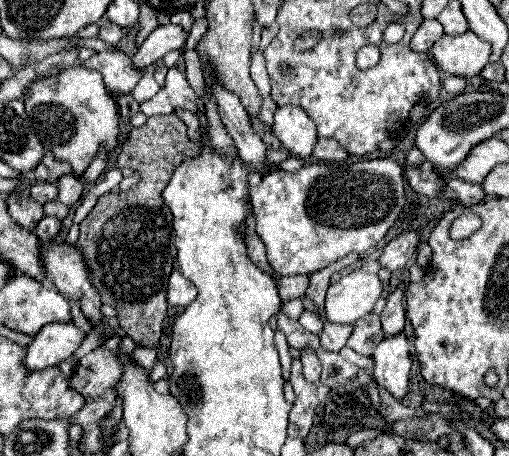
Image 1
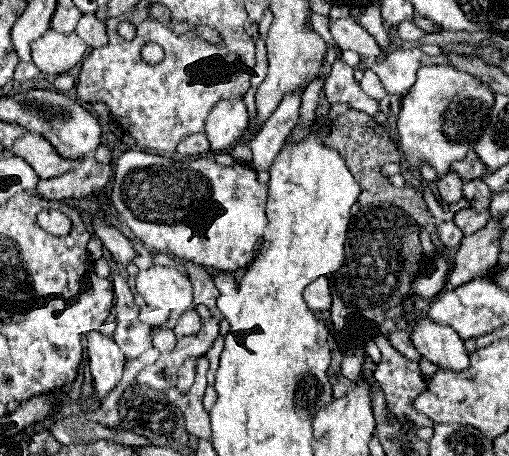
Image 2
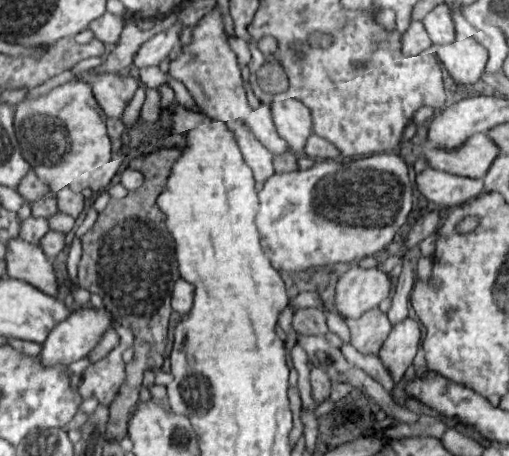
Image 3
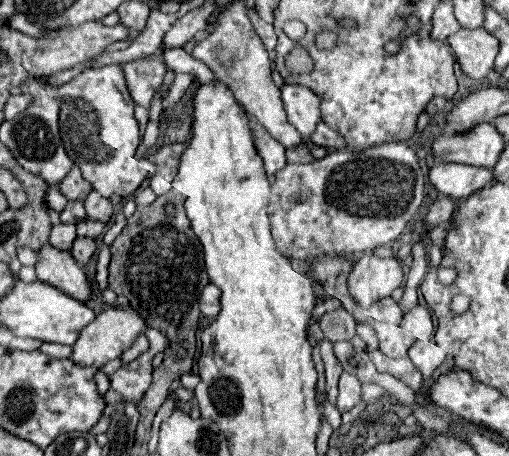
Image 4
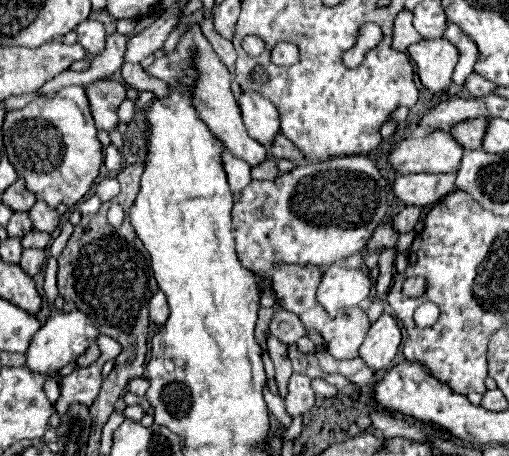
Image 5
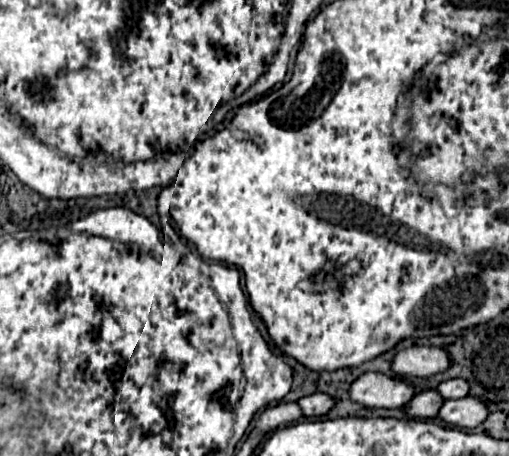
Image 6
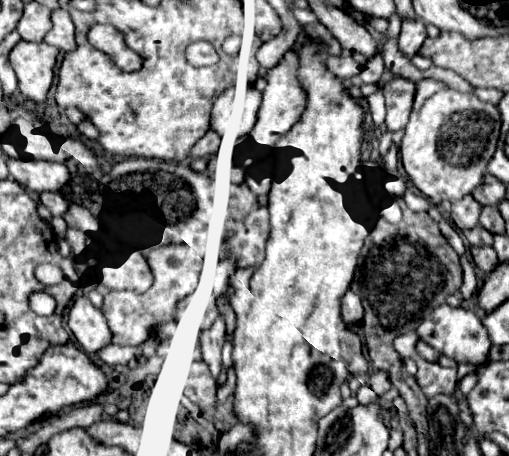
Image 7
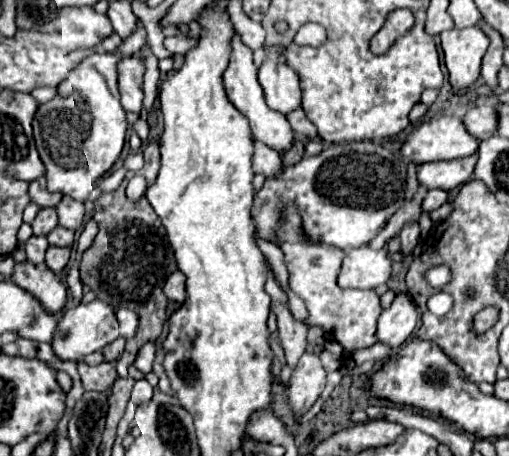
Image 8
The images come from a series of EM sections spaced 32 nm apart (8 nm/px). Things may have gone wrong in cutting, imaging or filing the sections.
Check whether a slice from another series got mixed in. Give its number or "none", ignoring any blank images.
6

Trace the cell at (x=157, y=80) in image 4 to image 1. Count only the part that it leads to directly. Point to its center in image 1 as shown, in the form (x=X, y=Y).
(x=116, y=69)

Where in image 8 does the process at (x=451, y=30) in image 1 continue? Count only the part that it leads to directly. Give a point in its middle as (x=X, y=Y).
(x=464, y=12)

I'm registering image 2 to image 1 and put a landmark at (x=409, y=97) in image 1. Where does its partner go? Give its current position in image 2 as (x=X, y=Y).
(x=110, y=93)

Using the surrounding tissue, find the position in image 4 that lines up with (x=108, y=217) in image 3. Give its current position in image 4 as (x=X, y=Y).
(x=136, y=220)

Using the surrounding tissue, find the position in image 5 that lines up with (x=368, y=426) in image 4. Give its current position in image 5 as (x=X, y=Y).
(x=320, y=426)

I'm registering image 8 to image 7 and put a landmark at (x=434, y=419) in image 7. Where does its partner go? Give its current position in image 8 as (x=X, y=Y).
(x=99, y=419)

